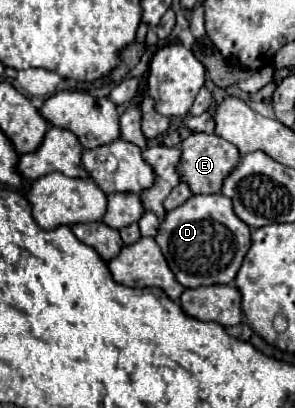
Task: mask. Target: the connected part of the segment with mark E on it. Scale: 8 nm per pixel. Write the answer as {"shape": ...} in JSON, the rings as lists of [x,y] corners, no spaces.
{"shape":[[[196,132],[196,134],[190,134],[182,142],[182,162],[180,162],[178,170],[180,170],[182,180],[188,182],[188,186],[192,186],[194,194],[216,194],[222,190],[224,180],[236,168],[240,158],[242,156],[240,156],[238,148],[234,144],[226,142],[224,138],[220,138],[218,134]]]}

